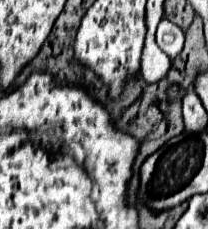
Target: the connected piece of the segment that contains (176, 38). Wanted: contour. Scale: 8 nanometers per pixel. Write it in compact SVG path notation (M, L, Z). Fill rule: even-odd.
M167 17L161 19L155 36L157 45L159 45L171 59L175 59L175 57L183 51L185 33L183 33L181 27L175 25L175 23L171 23Z

